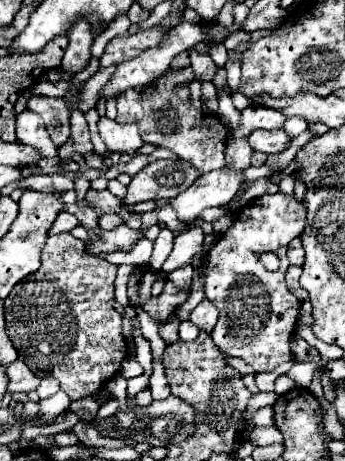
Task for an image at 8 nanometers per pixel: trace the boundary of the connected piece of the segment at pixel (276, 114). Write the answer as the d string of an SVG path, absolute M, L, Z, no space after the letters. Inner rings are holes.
M249 105L247 109L241 111L241 127L231 133L231 141L233 139L247 139L247 135L259 127L267 127L267 129L273 129L273 127L281 127L285 123L285 115L281 111L275 111L275 109L267 109L263 105Z

